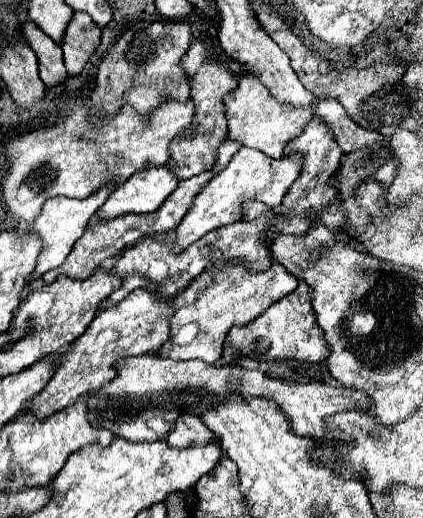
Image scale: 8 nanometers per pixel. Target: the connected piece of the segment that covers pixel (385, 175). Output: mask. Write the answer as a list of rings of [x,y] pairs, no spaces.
[[[390,156],[390,158],[384,162],[384,166],[380,166],[380,168],[372,174],[372,180],[380,182],[382,188],[384,188],[384,194],[386,194],[388,188],[390,188],[390,184],[392,184],[392,180],[396,178],[396,172],[398,172],[398,160],[396,160],[394,156]]]

